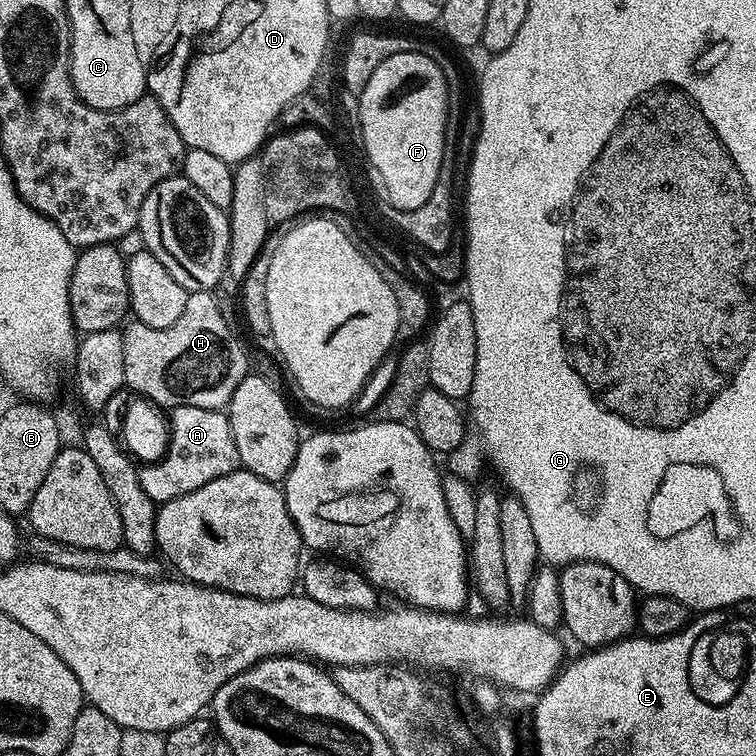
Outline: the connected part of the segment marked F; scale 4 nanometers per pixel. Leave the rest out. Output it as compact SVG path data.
M419 50L399 52L390 58L386 58L386 62L382 62L382 66L378 66L378 70L374 70L374 74L370 74L370 82L366 82L364 89L359 92L358 100L360 100L358 113L361 138L364 140L364 152L374 170L378 170L378 173L382 176L387 200L400 211L418 210L418 206L422 206L422 202L426 202L426 198L430 198L431 192L434 191L434 182L438 182L438 170L442 167L443 131L446 130L447 118L447 82L446 78L443 77L442 70L425 53Z

